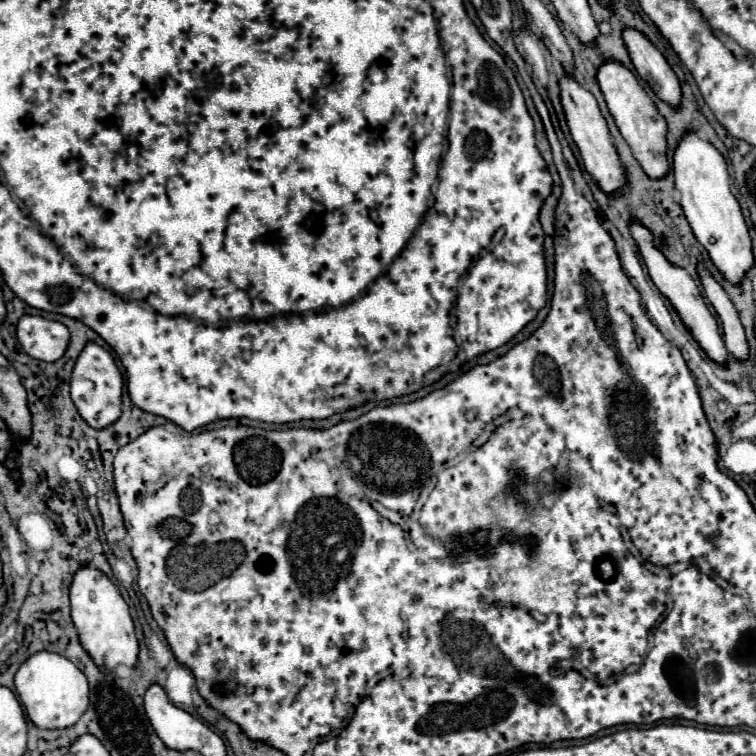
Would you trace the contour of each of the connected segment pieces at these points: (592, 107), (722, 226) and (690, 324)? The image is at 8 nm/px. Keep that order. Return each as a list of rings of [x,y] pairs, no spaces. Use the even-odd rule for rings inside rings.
[[[568,75],[560,81],[560,95],[562,95],[562,107],[564,107],[564,113],[566,113],[570,133],[574,137],[574,143],[580,149],[580,155],[582,155],[584,169],[592,175],[592,179],[596,179],[598,187],[608,197],[612,197],[618,189],[622,189],[628,183],[628,179],[624,175],[624,165],[620,163],[618,151],[616,151],[616,147],[610,139],[610,133],[608,133],[608,127],[606,127],[606,119],[602,117],[594,95],[584,91],[578,85],[578,81],[574,79],[574,75]]]
[[[686,133],[674,153],[674,185],[680,191],[680,205],[698,243],[708,251],[722,277],[732,285],[740,285],[744,275],[754,267],[754,253],[744,215],[730,189],[724,157],[712,143]]]
[[[634,221],[634,223],[630,225],[630,231],[632,231],[632,237],[634,237],[636,243],[638,243],[638,251],[640,251],[642,259],[644,259],[644,263],[646,263],[646,267],[648,267],[650,279],[652,279],[654,285],[658,287],[658,291],[672,303],[672,307],[674,307],[674,311],[678,313],[680,321],[682,321],[684,327],[692,333],[692,337],[696,339],[696,343],[700,345],[700,349],[708,355],[708,359],[714,361],[714,363],[718,363],[718,365],[722,365],[722,367],[726,367],[726,365],[728,365],[728,357],[730,357],[730,355],[728,355],[728,349],[724,347],[724,339],[722,339],[722,335],[720,335],[720,331],[718,331],[718,323],[716,323],[714,315],[708,311],[708,307],[706,307],[706,303],[704,303],[704,299],[702,299],[702,295],[700,295],[700,291],[698,291],[698,287],[696,287],[696,281],[694,281],[684,269],[674,267],[674,265],[668,263],[668,259],[662,255],[662,251],[654,247],[652,233],[650,233],[646,227],[642,227],[640,223]]]

